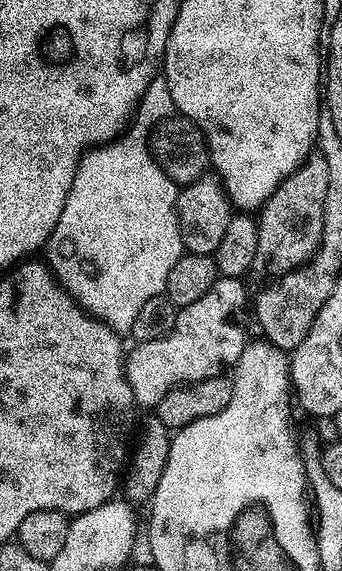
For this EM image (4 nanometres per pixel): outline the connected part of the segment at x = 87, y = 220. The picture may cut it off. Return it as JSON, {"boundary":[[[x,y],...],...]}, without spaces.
{"boundary":[[[154,78],[150,82],[150,86],[146,86],[146,90],[134,109],[134,115],[131,117],[126,131],[116,136],[115,139],[108,140],[107,143],[89,147],[81,156],[76,166],[74,180],[70,182],[70,194],[66,194],[66,206],[62,206],[62,214],[58,214],[58,224],[54,226],[54,230],[50,234],[50,238],[46,245],[46,253],[48,252],[46,263],[48,267],[51,268],[52,273],[56,275],[61,286],[74,297],[76,303],[79,304],[84,311],[88,312],[91,316],[95,316],[97,320],[108,325],[109,328],[113,328],[117,334],[131,333],[132,327],[134,326],[134,317],[138,314],[138,310],[142,310],[142,305],[146,302],[150,302],[150,298],[164,295],[166,278],[170,278],[170,270],[174,270],[174,262],[178,262],[178,258],[185,253],[182,234],[180,233],[180,223],[178,222],[178,214],[176,213],[176,194],[178,186],[162,169],[160,169],[158,162],[152,157],[152,149],[150,147],[150,137],[156,125],[167,120],[169,116],[173,115],[173,112],[172,99],[170,98],[170,86],[163,78]]]}

